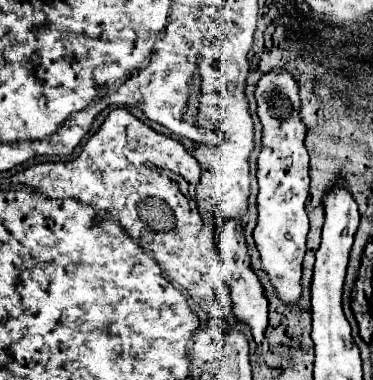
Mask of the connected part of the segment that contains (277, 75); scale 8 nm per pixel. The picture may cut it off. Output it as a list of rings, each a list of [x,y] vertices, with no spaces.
[[[272,70],[256,86],[258,116],[262,120],[262,152],[258,156],[258,224],[254,242],[262,270],[268,274],[282,302],[296,304],[302,298],[302,258],[306,254],[308,216],[304,210],[308,186],[308,152],[304,146],[306,128],[300,122],[300,98],[294,76],[286,70]]]

